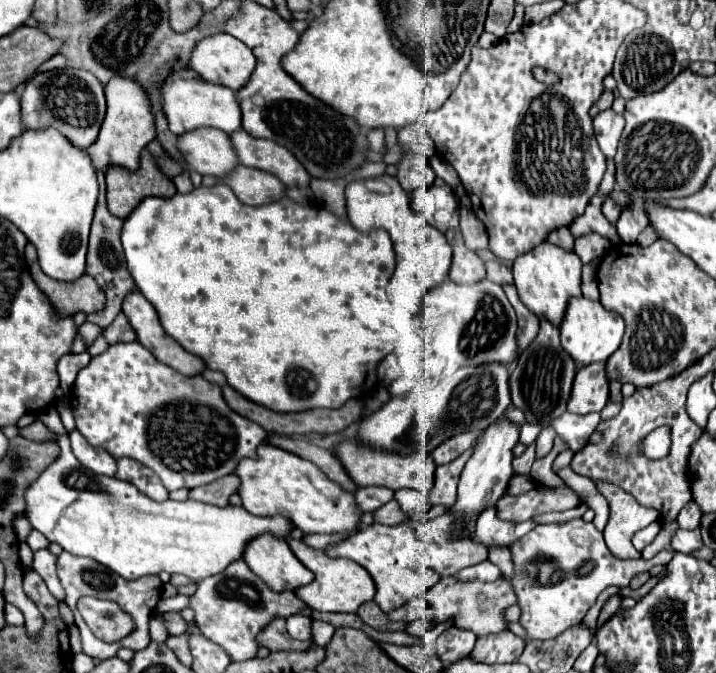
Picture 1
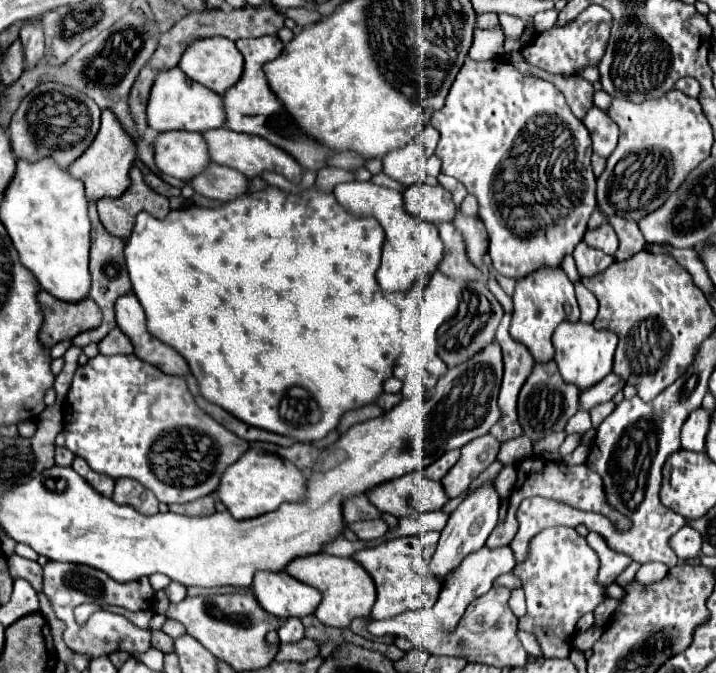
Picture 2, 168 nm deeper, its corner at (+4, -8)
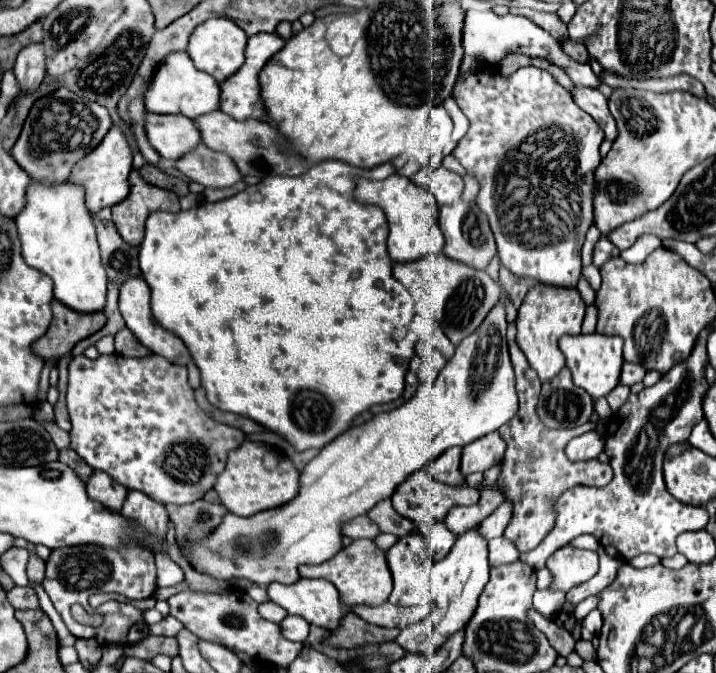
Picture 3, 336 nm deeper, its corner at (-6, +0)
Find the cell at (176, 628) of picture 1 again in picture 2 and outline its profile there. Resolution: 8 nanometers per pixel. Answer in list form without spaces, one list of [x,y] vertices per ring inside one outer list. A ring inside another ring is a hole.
[[[153,630],[153,638],[151,638],[151,646],[161,650],[163,654],[173,652],[173,638],[169,638],[167,634],[163,634],[161,630]]]

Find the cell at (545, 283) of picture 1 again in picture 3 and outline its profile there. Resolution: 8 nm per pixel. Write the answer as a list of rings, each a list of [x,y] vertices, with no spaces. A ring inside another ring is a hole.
[[[535,284],[527,292],[527,296],[517,312],[517,344],[523,350],[523,354],[527,356],[531,368],[537,370],[541,382],[551,380],[565,366],[565,356],[559,350],[557,342],[563,334],[581,332],[585,308],[587,308],[587,304],[581,298],[577,288],[551,288],[547,284]]]

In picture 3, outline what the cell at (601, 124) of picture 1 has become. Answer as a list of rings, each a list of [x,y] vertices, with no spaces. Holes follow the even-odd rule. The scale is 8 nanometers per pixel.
[[[577,88],[573,94],[573,100],[579,104],[581,110],[585,110],[605,132],[605,140],[613,142],[617,136],[615,120],[607,108],[607,96],[601,90],[595,88]]]

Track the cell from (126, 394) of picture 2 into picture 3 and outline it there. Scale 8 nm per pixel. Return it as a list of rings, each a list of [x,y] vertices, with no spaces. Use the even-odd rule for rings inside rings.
[[[111,354],[111,356],[99,356],[97,360],[89,360],[87,356],[75,356],[69,362],[69,388],[67,388],[67,408],[69,408],[69,416],[71,416],[71,448],[95,470],[103,470],[107,472],[111,478],[115,478],[119,484],[123,484],[127,490],[141,490],[145,494],[149,494],[151,498],[163,502],[163,504],[189,504],[195,502],[199,498],[205,496],[205,492],[209,492],[215,486],[215,480],[219,476],[219,472],[223,472],[225,462],[227,462],[227,452],[241,446],[241,442],[245,440],[245,434],[239,432],[239,428],[231,428],[227,424],[219,424],[217,420],[213,420],[211,416],[207,416],[195,402],[195,392],[187,382],[187,368],[185,366],[177,366],[171,364],[167,358],[157,356],[157,354],[149,354],[143,358],[127,358],[121,354]]]

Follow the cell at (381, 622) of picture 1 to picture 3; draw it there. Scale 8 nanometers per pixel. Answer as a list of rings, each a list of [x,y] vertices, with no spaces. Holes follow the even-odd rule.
[[[349,610],[341,618],[339,626],[329,634],[327,644],[335,646],[335,648],[355,648],[355,646],[361,646],[361,644],[367,644],[367,642],[381,644],[381,642],[387,642],[387,640],[395,640],[397,634],[399,634],[399,628],[389,630],[389,628],[367,624],[353,610]]]

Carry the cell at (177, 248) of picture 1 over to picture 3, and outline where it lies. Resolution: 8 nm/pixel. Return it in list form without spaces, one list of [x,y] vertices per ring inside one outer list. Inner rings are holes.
[[[323,160],[311,166],[301,176],[267,176],[259,184],[247,186],[243,192],[219,202],[203,202],[195,208],[181,210],[177,214],[149,214],[145,238],[139,246],[139,264],[143,278],[151,288],[153,318],[185,342],[193,356],[193,362],[201,370],[201,384],[207,392],[207,398],[215,408],[251,418],[267,430],[285,436],[297,450],[307,450],[327,446],[331,440],[335,440],[351,426],[351,420],[357,414],[371,408],[373,404],[391,402],[401,396],[405,388],[405,372],[409,368],[411,358],[415,356],[417,342],[417,336],[409,328],[415,316],[413,300],[411,294],[393,278],[393,262],[387,254],[389,228],[385,212],[379,206],[357,202],[353,196],[355,182],[351,178],[351,174],[359,174],[371,180],[383,180],[393,172],[395,170],[391,164],[379,164],[375,168],[357,168],[341,160]]]

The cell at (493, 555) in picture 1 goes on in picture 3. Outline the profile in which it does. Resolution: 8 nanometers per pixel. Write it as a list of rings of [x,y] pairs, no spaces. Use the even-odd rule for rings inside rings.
[[[529,608],[529,610],[527,610],[527,618],[535,624],[535,628],[539,628],[539,630],[547,636],[547,640],[549,640],[551,646],[557,650],[557,654],[567,656],[569,652],[575,650],[575,640],[571,638],[571,634],[569,634],[567,630],[559,628],[553,620],[545,618],[545,616],[539,614],[535,608]]]

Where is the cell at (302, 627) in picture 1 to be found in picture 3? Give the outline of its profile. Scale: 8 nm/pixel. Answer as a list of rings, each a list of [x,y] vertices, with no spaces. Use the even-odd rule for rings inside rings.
[[[287,616],[279,624],[279,628],[281,628],[283,636],[293,640],[293,642],[305,642],[309,636],[309,622],[303,620],[301,616]]]

